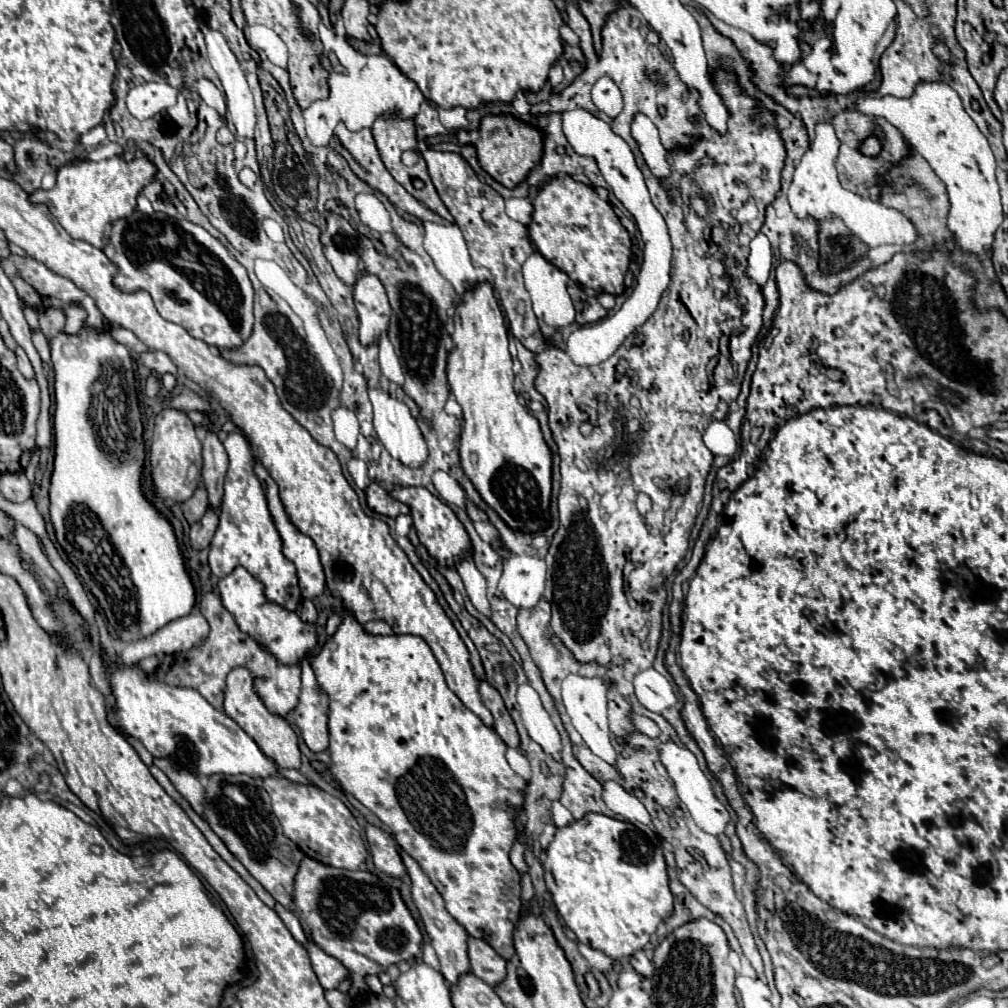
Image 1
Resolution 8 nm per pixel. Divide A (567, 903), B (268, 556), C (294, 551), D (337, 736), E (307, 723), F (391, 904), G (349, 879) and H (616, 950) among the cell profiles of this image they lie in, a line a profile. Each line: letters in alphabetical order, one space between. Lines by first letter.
A H
B
C
D
E
F G

